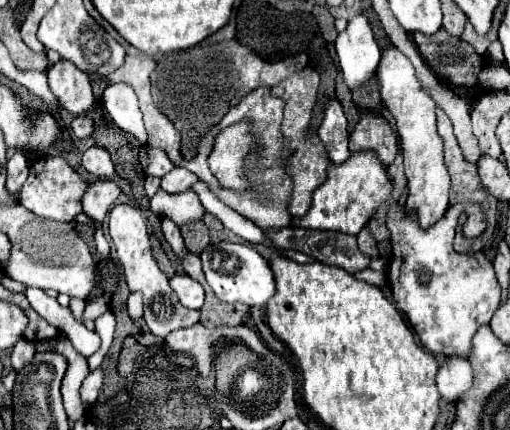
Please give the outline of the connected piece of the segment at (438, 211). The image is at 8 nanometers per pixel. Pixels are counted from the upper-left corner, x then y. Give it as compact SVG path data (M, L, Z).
M394 46L382 50L382 60L378 64L378 80L382 100L388 112L394 116L398 132L404 140L404 172L408 176L410 190L408 206L418 208L420 226L430 226L444 216L450 190L450 174L444 164L444 142L436 130L436 104L420 86L410 60L406 60L406 56L400 54Z

